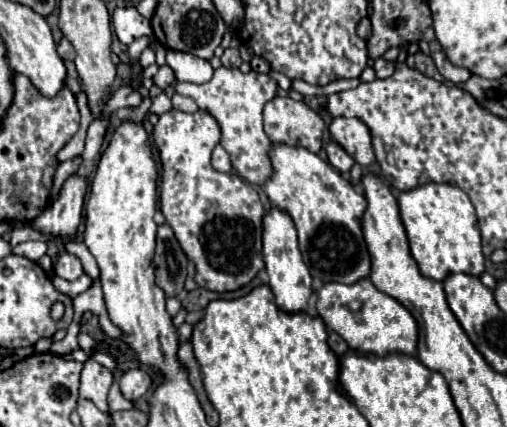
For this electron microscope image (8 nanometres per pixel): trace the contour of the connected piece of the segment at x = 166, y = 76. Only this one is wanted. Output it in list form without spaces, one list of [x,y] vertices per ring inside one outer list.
[[[164,65],[164,67],[160,67],[160,71],[154,75],[154,83],[160,87],[160,89],[166,89],[168,85],[172,85],[172,83],[176,83],[176,77],[174,77],[174,71],[168,67],[168,65]]]

